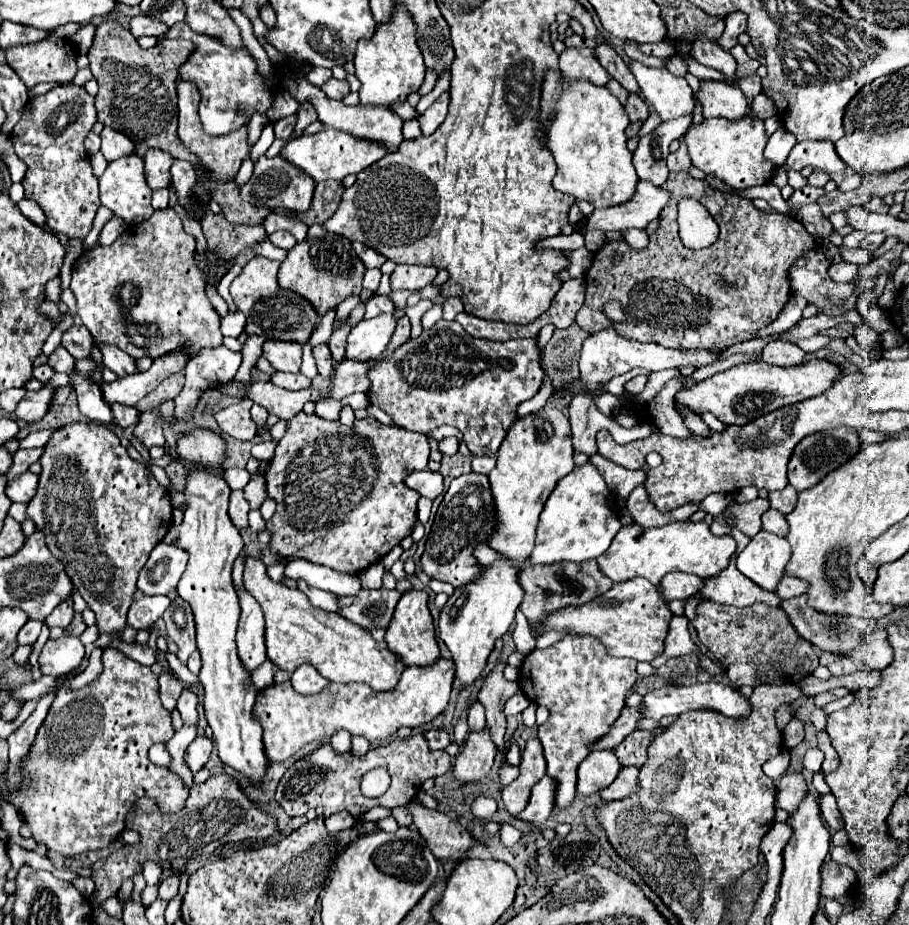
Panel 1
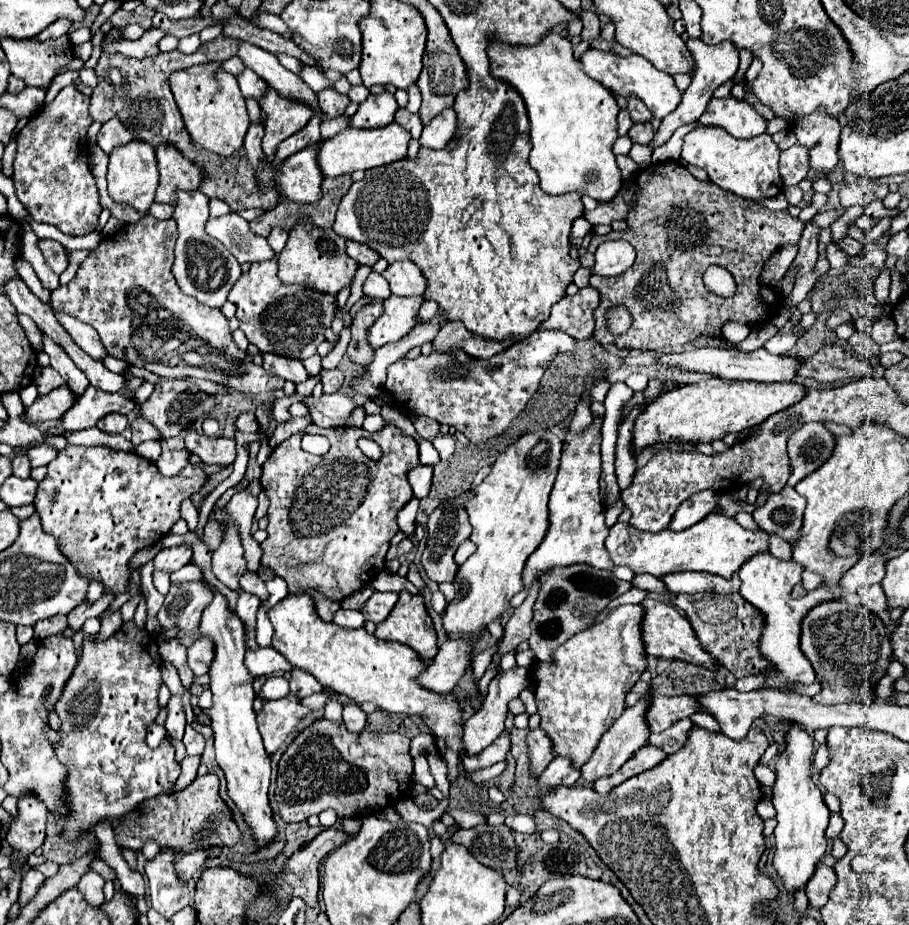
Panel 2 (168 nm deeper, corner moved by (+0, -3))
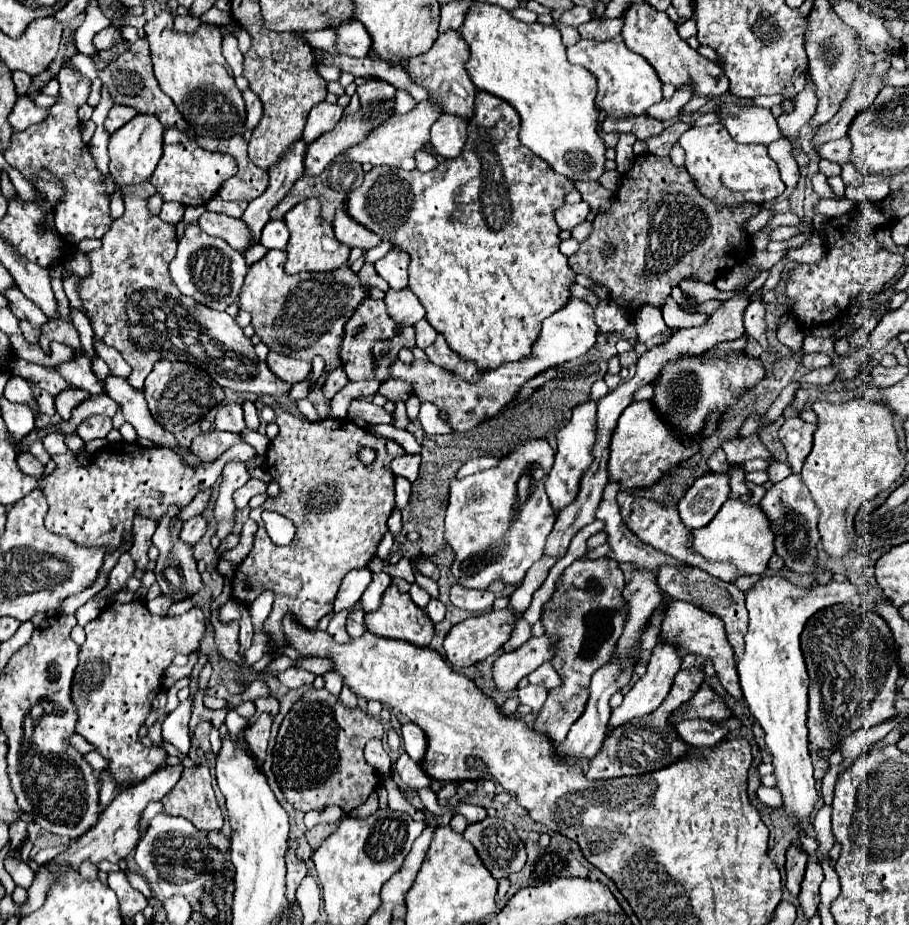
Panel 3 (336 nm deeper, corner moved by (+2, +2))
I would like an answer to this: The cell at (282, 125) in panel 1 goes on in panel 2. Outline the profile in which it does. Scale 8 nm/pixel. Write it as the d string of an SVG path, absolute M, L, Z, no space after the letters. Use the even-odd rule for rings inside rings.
M267 88L263 98L259 100L261 110L267 114L265 118L265 136L261 140L261 148L267 158L273 158L277 146L305 128L305 124L311 120L313 110L307 104L287 100L277 90Z

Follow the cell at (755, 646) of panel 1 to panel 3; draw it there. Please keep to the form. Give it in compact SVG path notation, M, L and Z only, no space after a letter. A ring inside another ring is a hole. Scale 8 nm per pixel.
M663 567L657 573L657 583L661 583L661 591L671 595L673 599L681 599L681 601L693 603L693 605L705 609L707 613L723 619L729 645L733 647L735 657L739 659L739 655L743 653L743 647L745 647L745 639L743 637L747 633L747 609L745 609L745 595L743 595L743 591L739 591L733 583L727 583L727 581L721 581L721 579L715 579L715 577L707 575L701 569Z

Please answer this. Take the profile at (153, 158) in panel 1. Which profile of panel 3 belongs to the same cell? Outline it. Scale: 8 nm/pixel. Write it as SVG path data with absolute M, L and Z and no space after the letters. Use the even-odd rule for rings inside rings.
M171 127L163 135L163 155L149 183L157 189L159 195L163 195L165 201L177 201L181 205L205 205L219 191L221 183L233 177L235 173L237 165L231 155L205 151L181 129Z

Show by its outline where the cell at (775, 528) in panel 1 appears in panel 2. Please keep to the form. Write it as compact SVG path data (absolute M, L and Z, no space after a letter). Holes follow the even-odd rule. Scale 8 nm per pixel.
M769 534L769 552L771 552L771 556L775 556L779 560L791 560L791 546L785 540L781 540L779 536Z

